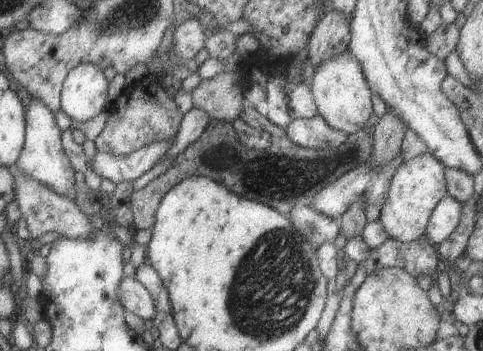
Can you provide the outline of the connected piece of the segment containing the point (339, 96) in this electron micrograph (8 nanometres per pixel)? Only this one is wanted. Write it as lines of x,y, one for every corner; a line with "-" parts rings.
349,51
321,61
311,77
310,93
315,103
318,115
335,130
349,135
362,129
369,115
372,114
370,101
372,92
361,72
359,63
350,55

